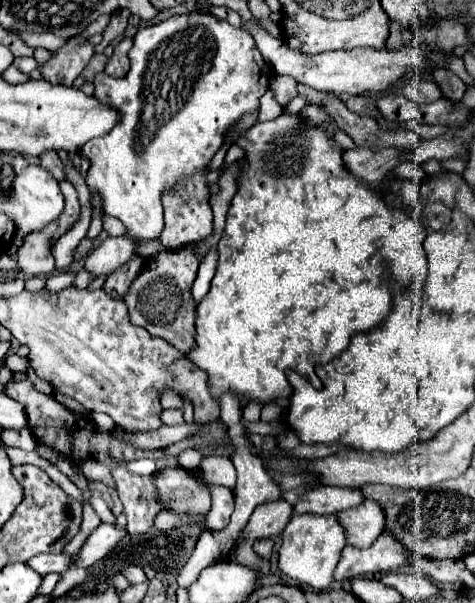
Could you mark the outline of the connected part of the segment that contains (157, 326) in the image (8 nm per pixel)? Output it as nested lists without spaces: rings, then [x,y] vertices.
[[[192,246],[172,250],[172,252],[160,252],[144,262],[144,270],[140,276],[132,282],[124,302],[128,306],[130,322],[134,326],[140,326],[148,330],[154,336],[164,338],[174,348],[178,348],[182,354],[188,354],[194,348],[194,320],[196,320],[196,304],[190,294],[192,282],[198,274],[198,258],[192,250]]]

